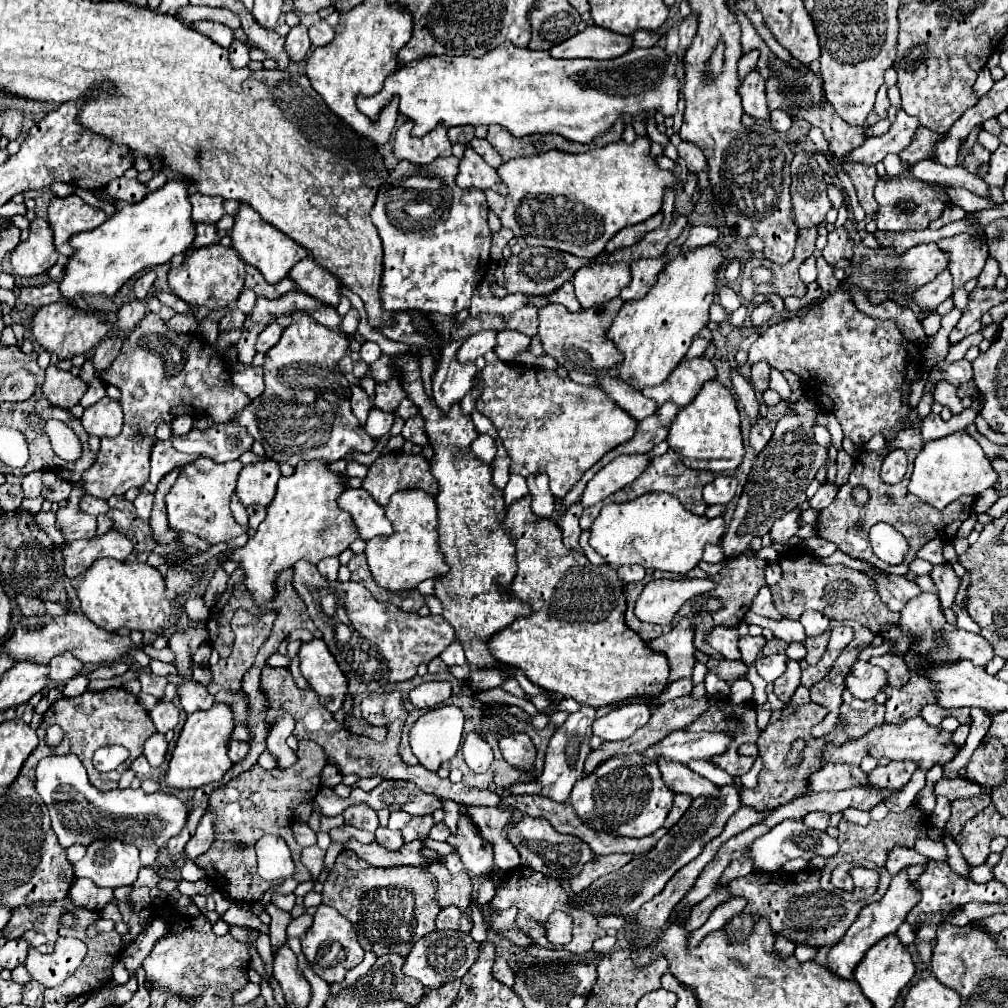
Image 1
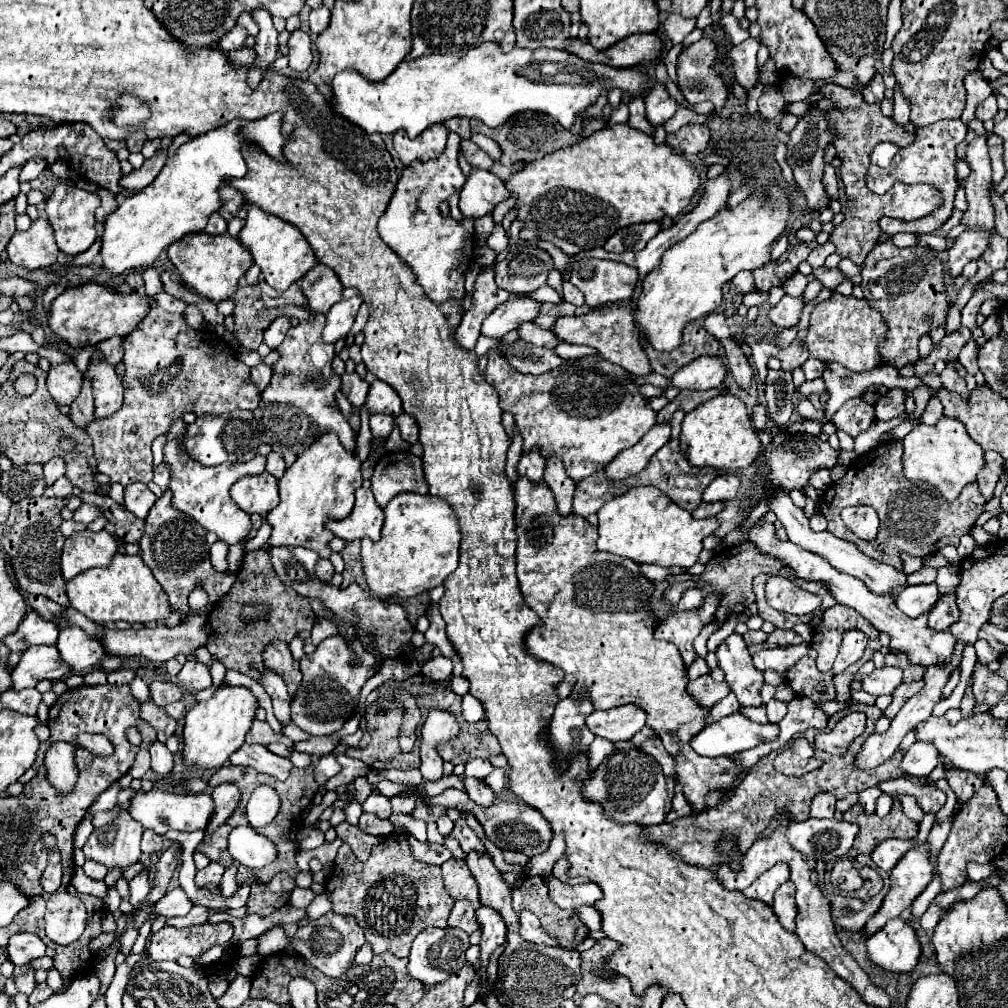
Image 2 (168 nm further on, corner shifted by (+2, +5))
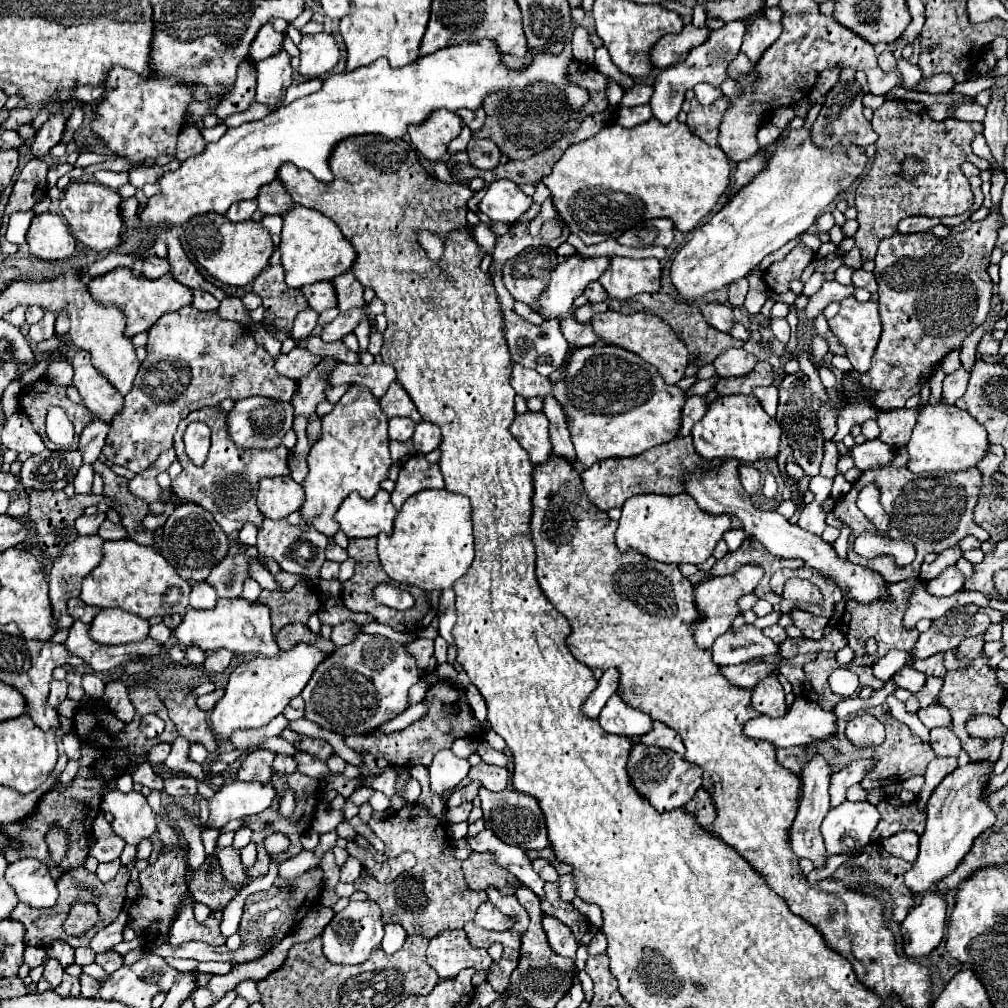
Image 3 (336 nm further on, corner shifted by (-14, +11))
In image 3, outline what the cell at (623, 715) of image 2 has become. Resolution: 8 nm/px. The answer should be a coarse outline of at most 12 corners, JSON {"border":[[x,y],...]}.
{"border":[[614,693],[600,727],[614,735],[644,735],[654,719]]}

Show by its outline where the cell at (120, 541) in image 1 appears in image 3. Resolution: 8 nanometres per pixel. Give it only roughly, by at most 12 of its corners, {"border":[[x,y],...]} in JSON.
{"border":[[78,537],[54,561],[50,603],[56,631],[74,619],[66,601],[100,565],[104,539]]}

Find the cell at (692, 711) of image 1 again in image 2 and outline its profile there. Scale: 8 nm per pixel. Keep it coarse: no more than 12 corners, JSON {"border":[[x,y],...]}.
{"border":[[702,675],[688,683],[688,693],[706,707],[724,699],[726,681]]}

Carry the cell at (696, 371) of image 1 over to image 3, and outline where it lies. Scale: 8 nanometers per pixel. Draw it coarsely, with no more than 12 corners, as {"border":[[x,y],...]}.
{"border":[[744,349],[714,359],[718,377],[740,377],[756,365]]}

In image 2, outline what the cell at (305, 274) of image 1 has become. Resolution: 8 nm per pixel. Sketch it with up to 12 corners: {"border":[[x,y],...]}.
{"border":[[324,267],[312,285],[302,285],[308,307],[328,313],[342,299],[342,283]]}

